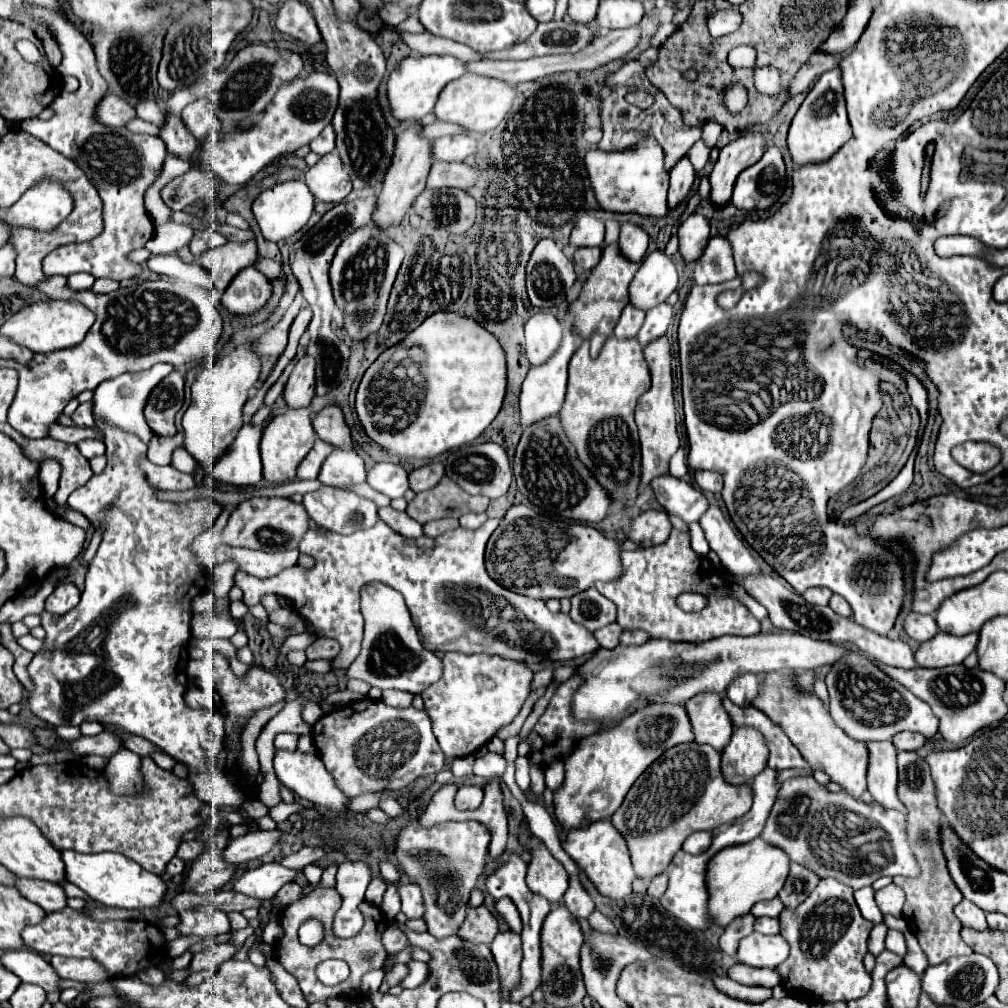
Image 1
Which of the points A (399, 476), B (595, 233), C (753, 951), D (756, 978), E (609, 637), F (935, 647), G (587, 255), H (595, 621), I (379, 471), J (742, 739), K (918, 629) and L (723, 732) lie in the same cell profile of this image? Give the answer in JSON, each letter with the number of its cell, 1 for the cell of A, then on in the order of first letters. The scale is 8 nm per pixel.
{"A":1,"B":2,"C":3,"D":4,"E":5,"F":6,"G":7,"H":8,"I":1,"J":9,"K":10,"L":11}

